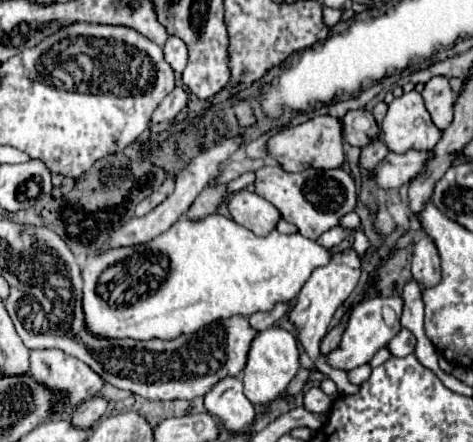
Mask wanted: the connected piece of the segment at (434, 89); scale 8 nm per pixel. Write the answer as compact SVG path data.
M433 77L431 81L425 83L421 95L425 99L425 107L431 115L431 121L435 121L435 127L441 131L447 129L453 117L453 91L449 87L449 79Z

